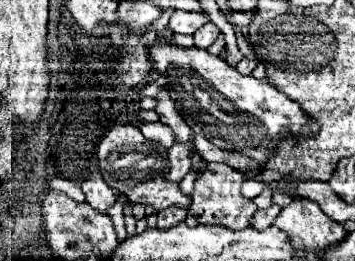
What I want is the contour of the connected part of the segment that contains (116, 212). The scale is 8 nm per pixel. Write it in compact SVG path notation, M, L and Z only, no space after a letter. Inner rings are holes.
M122 194L122 196L118 196L118 200L114 202L114 206L110 206L108 208L108 214L112 216L112 220L114 220L114 228L116 228L116 234L118 234L118 238L120 240L124 240L128 234L126 234L126 230L124 230L124 208L128 206L128 198Z

